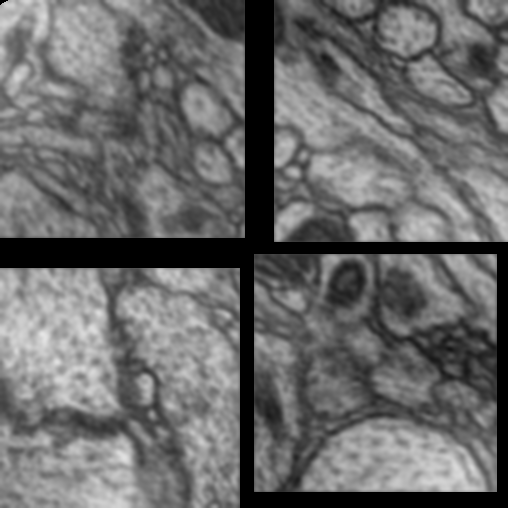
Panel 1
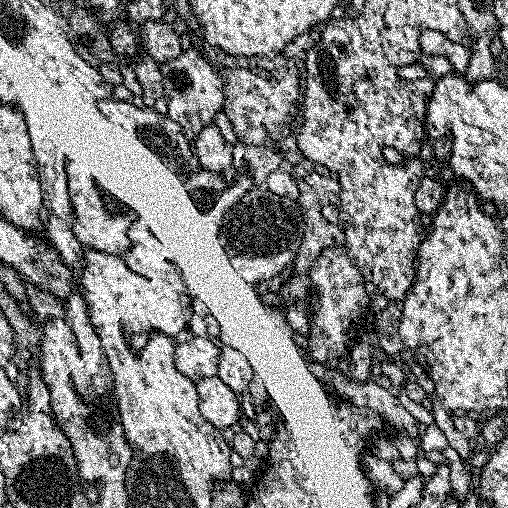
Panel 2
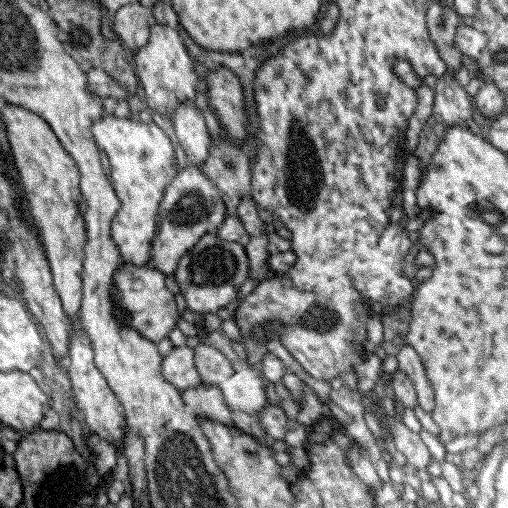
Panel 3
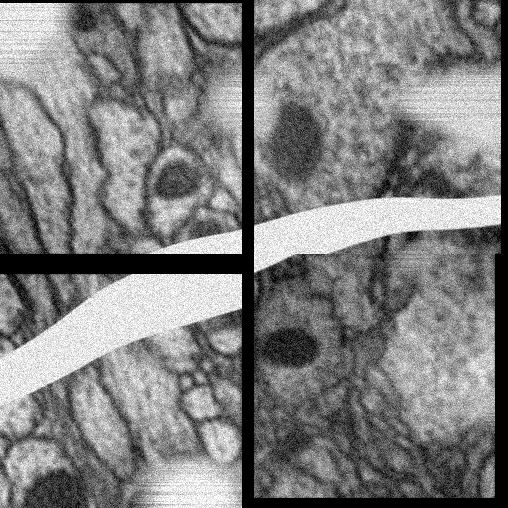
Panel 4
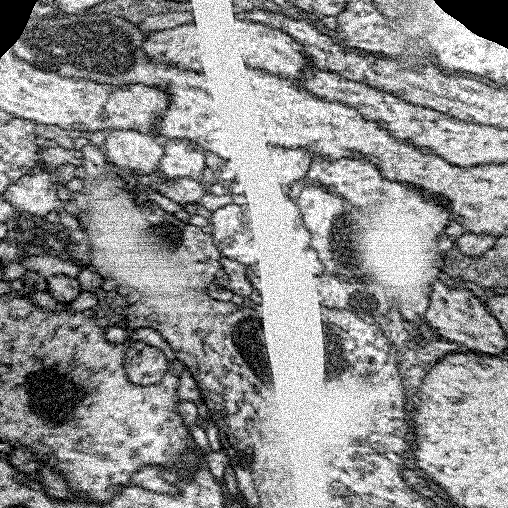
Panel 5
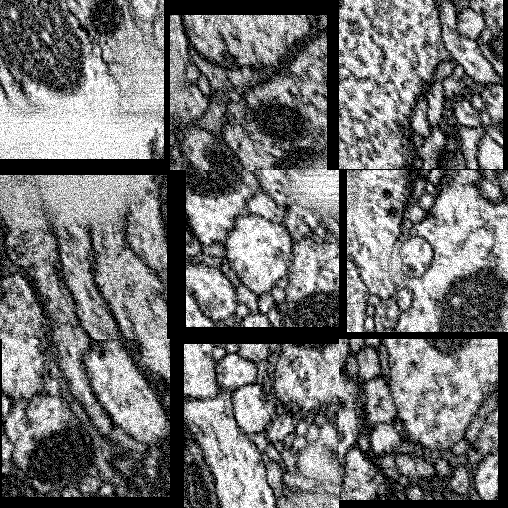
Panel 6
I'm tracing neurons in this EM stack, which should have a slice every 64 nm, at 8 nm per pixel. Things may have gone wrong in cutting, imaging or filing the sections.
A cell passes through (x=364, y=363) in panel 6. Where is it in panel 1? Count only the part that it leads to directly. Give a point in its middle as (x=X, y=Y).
(x=57, y=170)

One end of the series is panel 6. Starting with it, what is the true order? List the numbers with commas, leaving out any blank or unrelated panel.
6, 5, 4, 3, 1, 2

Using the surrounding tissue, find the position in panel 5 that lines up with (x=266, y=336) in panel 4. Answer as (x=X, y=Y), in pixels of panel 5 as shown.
(x=184, y=234)

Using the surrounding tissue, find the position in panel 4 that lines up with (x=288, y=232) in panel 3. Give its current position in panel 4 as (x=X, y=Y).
(x=280, y=193)

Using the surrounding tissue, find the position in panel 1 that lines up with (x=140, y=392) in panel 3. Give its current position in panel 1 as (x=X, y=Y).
(x=312, y=110)

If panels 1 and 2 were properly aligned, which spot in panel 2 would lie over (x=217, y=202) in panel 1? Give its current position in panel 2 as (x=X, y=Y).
(x=280, y=308)

